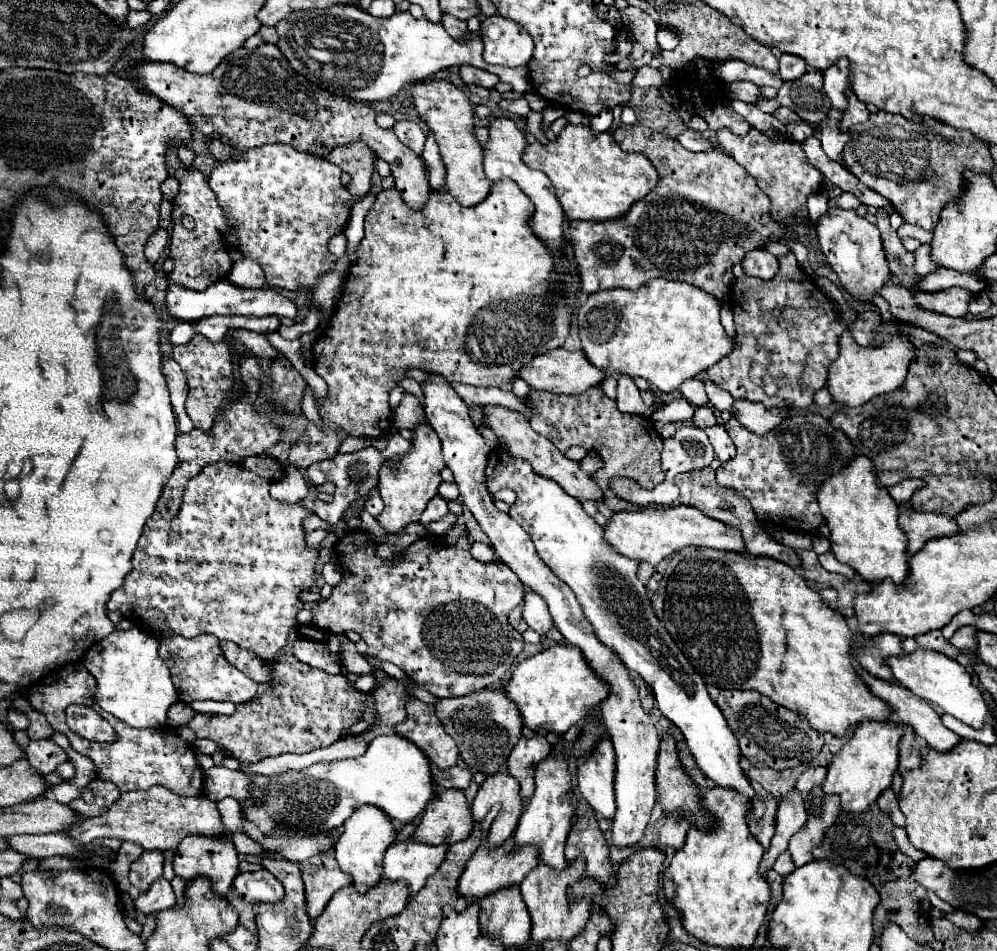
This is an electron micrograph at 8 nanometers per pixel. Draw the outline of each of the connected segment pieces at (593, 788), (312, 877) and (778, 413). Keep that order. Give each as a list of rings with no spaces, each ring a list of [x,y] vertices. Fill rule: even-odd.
[[[603,739],[591,757],[587,757],[579,765],[577,785],[583,799],[605,819],[613,819],[615,815],[615,751],[611,739]]]
[[[331,853],[315,855],[301,865],[303,881],[305,881],[305,901],[307,901],[307,915],[315,919],[323,913],[331,897],[345,885],[351,885],[351,875],[343,873]]]
[[[735,399],[733,403],[733,417],[751,433],[755,435],[765,435],[773,427],[777,427],[785,417],[787,409],[765,409],[763,403],[753,403],[745,399]]]

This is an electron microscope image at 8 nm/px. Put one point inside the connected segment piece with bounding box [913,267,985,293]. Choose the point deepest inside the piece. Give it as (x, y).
(940, 279)

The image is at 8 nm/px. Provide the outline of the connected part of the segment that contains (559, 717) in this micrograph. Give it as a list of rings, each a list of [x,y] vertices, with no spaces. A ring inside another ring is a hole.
[[[551,645],[549,649],[523,659],[503,691],[517,703],[525,727],[531,731],[545,729],[557,735],[563,735],[569,727],[581,723],[583,717],[607,697],[605,683],[591,675],[583,653],[573,645]]]

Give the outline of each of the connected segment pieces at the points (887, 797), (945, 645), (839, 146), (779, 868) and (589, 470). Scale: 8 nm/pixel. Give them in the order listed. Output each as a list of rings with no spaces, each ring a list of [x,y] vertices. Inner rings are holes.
[[[891,789],[883,791],[883,793],[879,795],[877,803],[879,803],[881,811],[883,811],[883,813],[887,813],[887,815],[891,817],[893,825],[897,825],[897,827],[905,827],[905,819],[903,819],[903,811],[899,809],[899,801],[897,801],[897,795],[895,795],[895,793],[891,791]]]
[[[929,631],[929,633],[925,633],[925,635],[919,635],[919,637],[917,637],[917,643],[919,643],[919,647],[923,647],[923,649],[933,649],[933,651],[937,651],[937,653],[941,653],[941,655],[951,657],[951,659],[957,659],[957,655],[963,653],[961,649],[957,649],[955,645],[951,645],[951,641],[945,639],[945,637],[941,635],[941,631]]]
[[[823,119],[823,123],[819,123],[819,139],[823,145],[823,151],[839,161],[843,165],[843,147],[849,139],[849,133],[839,129],[839,121],[835,119]]]
[[[785,851],[777,861],[775,861],[775,865],[773,865],[773,869],[781,875],[781,877],[785,877],[785,875],[789,875],[793,869],[795,869],[795,865],[793,865],[793,861],[791,861],[791,855]]]
[[[589,453],[579,465],[581,465],[581,469],[583,469],[587,475],[593,475],[595,471],[599,471],[599,469],[603,467],[603,459],[597,457],[595,453]]]

